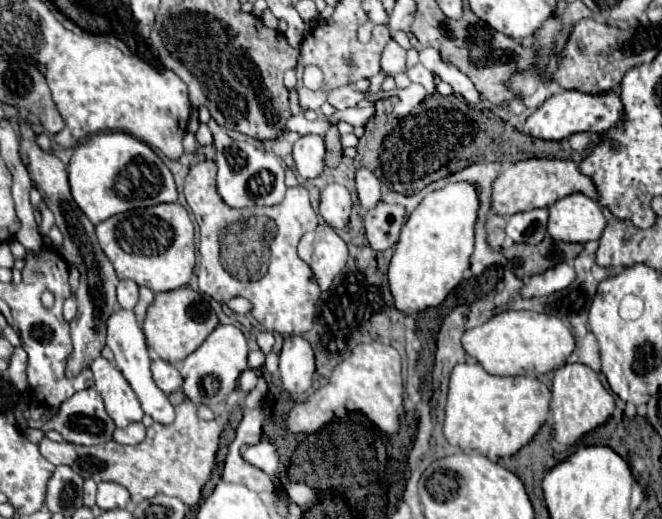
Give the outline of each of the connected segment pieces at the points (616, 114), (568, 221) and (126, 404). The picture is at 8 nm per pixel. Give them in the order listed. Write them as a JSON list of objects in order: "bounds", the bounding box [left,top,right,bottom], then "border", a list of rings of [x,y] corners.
[{"bounds":[520,91,622,141],"border":[[[560,91],[546,99],[520,127],[522,133],[534,139],[544,141],[562,141],[574,133],[580,131],[592,131],[592,133],[604,133],[606,129],[618,125],[622,113],[622,101],[614,91],[606,95],[586,95],[580,91]]]},{"bounds":[548,193,606,245],"border":[[[574,193],[556,201],[548,207],[548,211],[548,233],[556,241],[584,245],[588,241],[600,239],[606,227],[602,207],[582,193]]]},{"bounds":[90,357,144,427],"border":[[[96,357],[90,365],[94,379],[96,379],[96,391],[102,395],[106,413],[112,417],[116,427],[128,427],[130,423],[142,421],[144,411],[138,403],[138,397],[134,395],[130,383],[126,383],[124,375],[104,357]]]}]

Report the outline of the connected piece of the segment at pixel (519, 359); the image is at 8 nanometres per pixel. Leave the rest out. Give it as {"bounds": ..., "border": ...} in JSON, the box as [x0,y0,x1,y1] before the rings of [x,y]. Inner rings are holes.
{"bounds":[462,311,574,377],"border":[[[504,311],[494,315],[484,325],[464,331],[462,347],[490,375],[532,377],[564,365],[574,351],[574,337],[566,323],[554,315],[534,311]]]}

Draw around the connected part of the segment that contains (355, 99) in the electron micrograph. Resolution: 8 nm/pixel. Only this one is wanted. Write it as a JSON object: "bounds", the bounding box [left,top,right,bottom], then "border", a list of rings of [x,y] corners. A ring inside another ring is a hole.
{"bounds":[328,87,364,109],"border":[[[338,87],[338,89],[330,91],[330,95],[328,95],[328,103],[330,103],[334,109],[356,107],[363,99],[364,93],[356,91],[354,87]]]}

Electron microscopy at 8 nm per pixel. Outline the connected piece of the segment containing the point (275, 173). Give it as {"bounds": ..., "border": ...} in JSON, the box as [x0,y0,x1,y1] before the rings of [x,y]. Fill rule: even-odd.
{"bounds":[208,119,286,209],"border":[[[214,119],[208,123],[214,145],[216,145],[216,165],[218,165],[218,177],[216,177],[216,189],[222,201],[228,207],[244,209],[244,207],[268,207],[278,205],[284,199],[286,185],[284,185],[284,161],[276,157],[274,153],[268,153],[264,149],[258,149],[250,141],[234,141],[230,139],[222,127],[214,123]]]}

